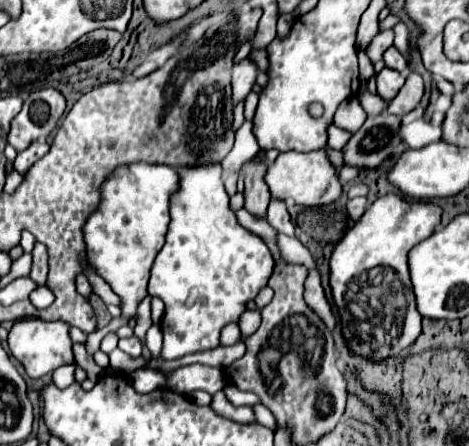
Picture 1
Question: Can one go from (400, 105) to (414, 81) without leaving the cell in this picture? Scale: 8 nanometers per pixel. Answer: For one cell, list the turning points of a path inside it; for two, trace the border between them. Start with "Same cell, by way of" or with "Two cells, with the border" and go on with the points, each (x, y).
Same cell, by way of (410, 95)

